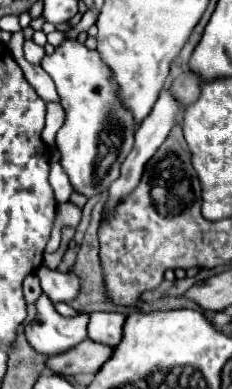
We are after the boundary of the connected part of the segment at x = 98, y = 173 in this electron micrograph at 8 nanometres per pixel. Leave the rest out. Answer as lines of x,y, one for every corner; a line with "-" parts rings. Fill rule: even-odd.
64,38
54,54
44,56
42,68
54,80
60,104
66,112
64,124
56,134
56,146
60,150
60,164
70,176
74,190
88,198
108,190
110,182
118,178
120,164
128,156
136,134
134,116
118,96
118,84
114,82
110,66
102,60
98,50

